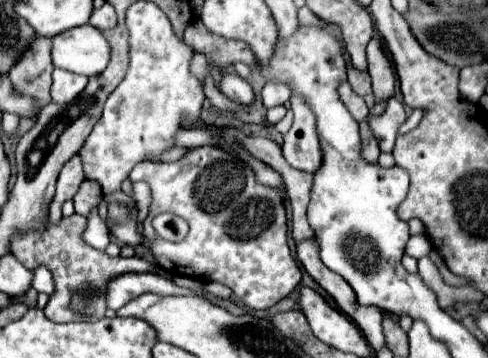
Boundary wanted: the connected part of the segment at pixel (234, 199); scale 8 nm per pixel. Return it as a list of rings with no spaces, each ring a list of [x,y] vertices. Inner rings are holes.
[[[196,147],[188,149],[186,155],[174,163],[138,163],[130,173],[130,181],[146,181],[152,187],[152,205],[144,219],[144,237],[152,243],[150,251],[158,265],[170,275],[224,283],[248,309],[270,309],[300,285],[302,273],[286,243],[284,203],[274,189],[256,183],[252,169],[240,159],[216,147]],[[164,211],[180,215],[190,223],[190,231],[183,241],[168,243],[158,239],[152,229],[152,217]]]

